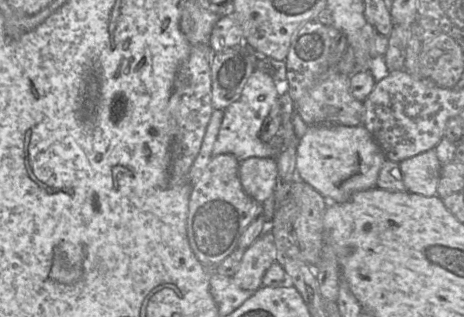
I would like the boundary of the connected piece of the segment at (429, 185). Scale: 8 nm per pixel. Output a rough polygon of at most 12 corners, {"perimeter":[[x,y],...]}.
{"perimeter":[[435,148],[402,160],[406,191],[437,195]]}

